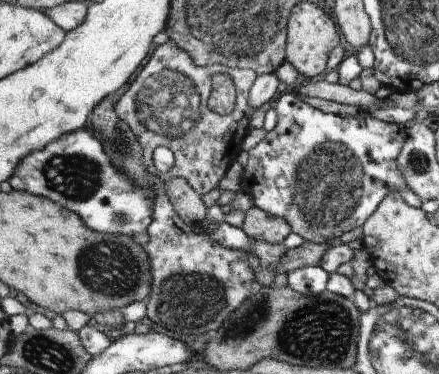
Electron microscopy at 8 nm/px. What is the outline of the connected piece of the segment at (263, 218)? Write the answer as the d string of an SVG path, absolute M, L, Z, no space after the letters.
M251 207L244 212L240 229L255 241L265 241L270 245L279 245L292 232L285 220L267 214L257 207Z

